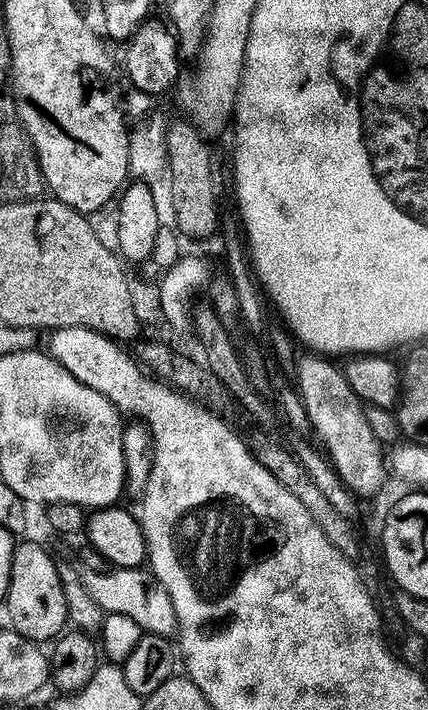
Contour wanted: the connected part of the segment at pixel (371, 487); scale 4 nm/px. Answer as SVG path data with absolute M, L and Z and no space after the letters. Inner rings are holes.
M308 352L296 364L294 384L304 404L312 434L322 442L325 448L323 451L343 484L360 498L376 493L381 488L386 474L388 476L384 452L382 456L381 443L376 441L373 431L367 425L361 401L355 398L349 383L346 382L343 369L327 357Z

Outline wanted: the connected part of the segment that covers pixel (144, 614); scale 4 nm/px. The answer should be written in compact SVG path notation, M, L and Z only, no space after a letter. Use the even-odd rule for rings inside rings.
M91 566L80 572L82 586L86 586L90 598L102 606L104 613L126 614L138 622L141 633L154 636L175 637L178 632L174 602L170 602L170 594L157 582L151 571L139 568L112 568L107 572L96 572Z

